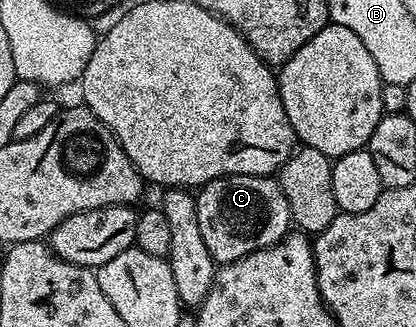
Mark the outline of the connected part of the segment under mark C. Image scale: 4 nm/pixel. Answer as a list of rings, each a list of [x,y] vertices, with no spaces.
[[[228,174],[199,187],[195,199],[202,241],[218,264],[242,260],[250,252],[278,244],[293,225],[290,204],[286,204],[279,181],[272,176]]]

